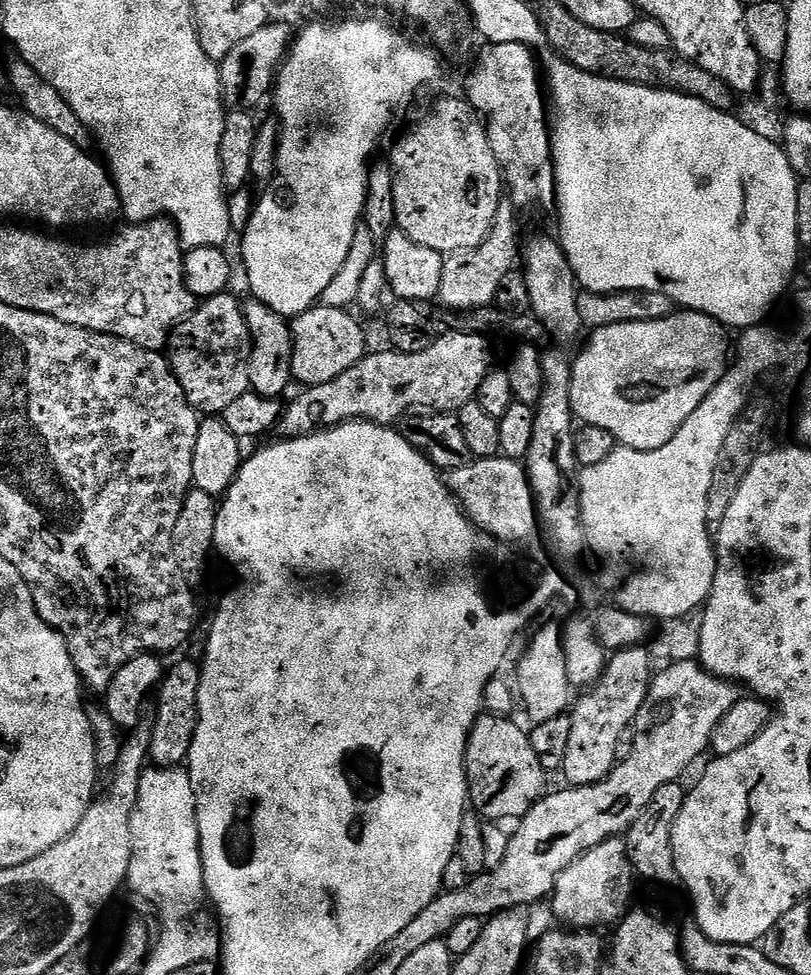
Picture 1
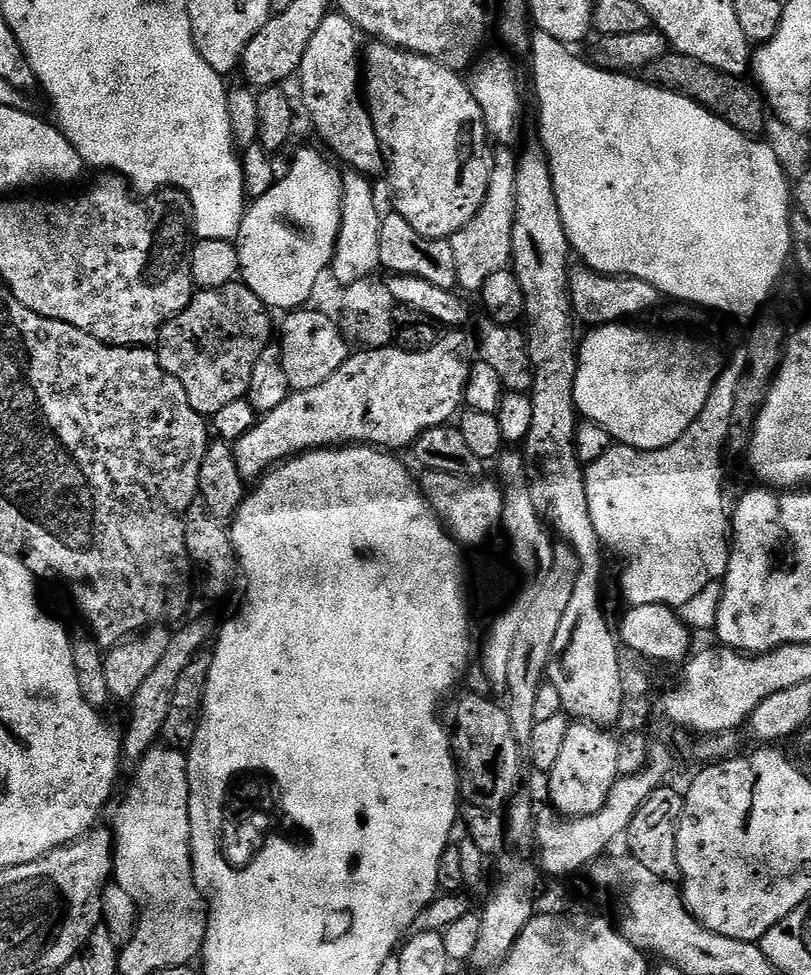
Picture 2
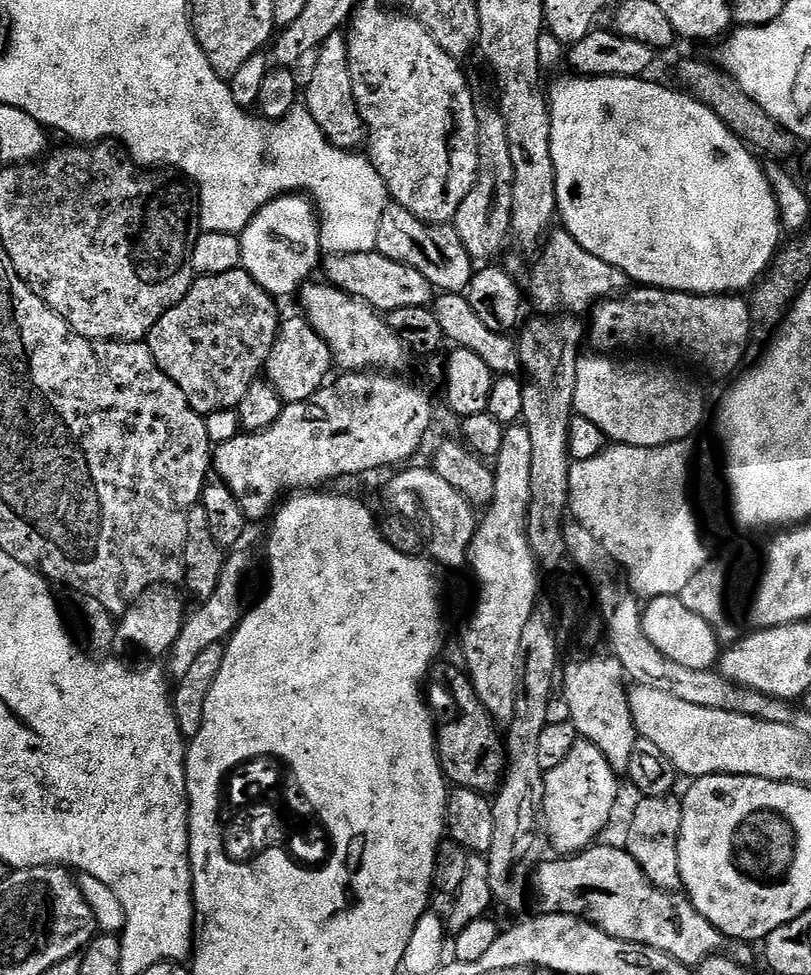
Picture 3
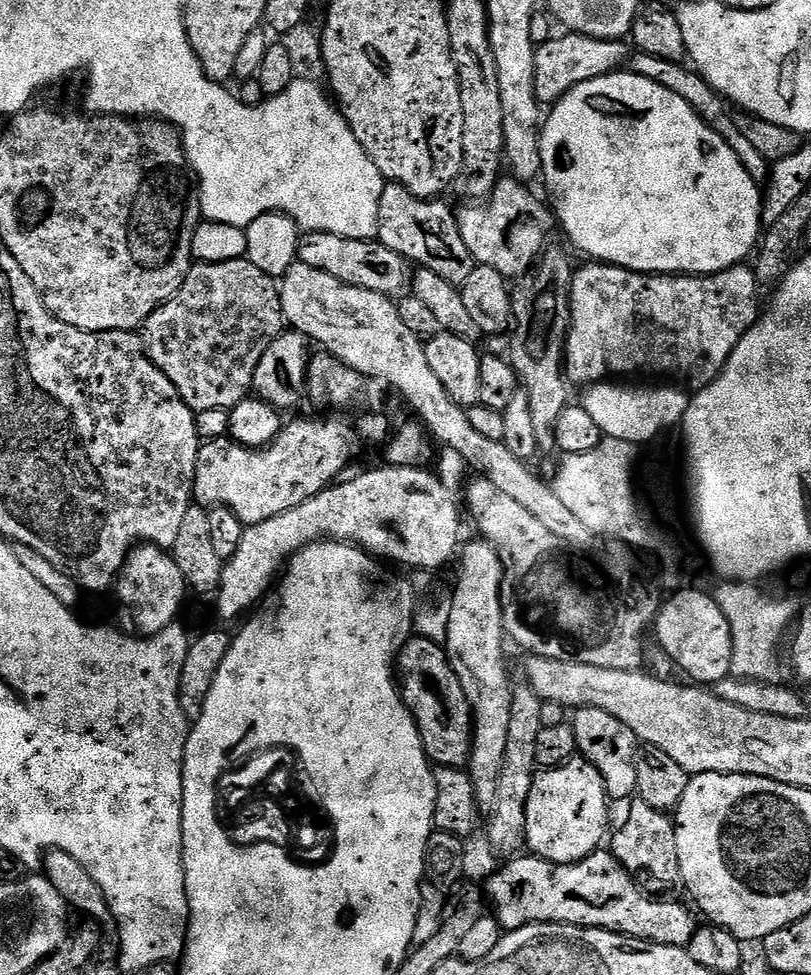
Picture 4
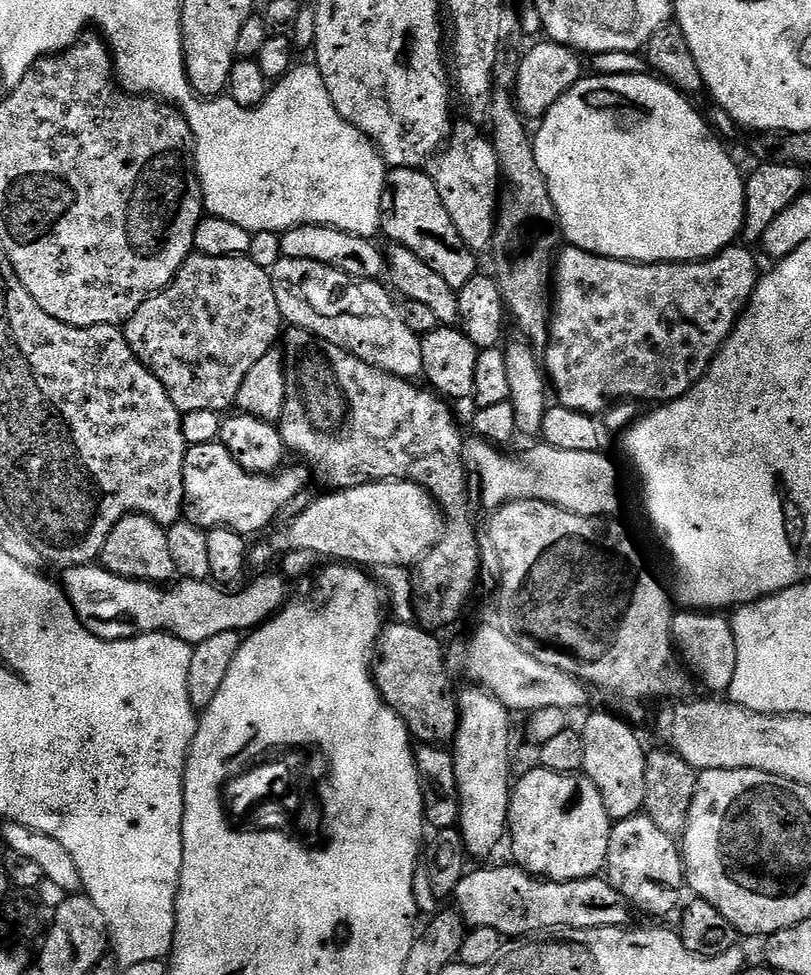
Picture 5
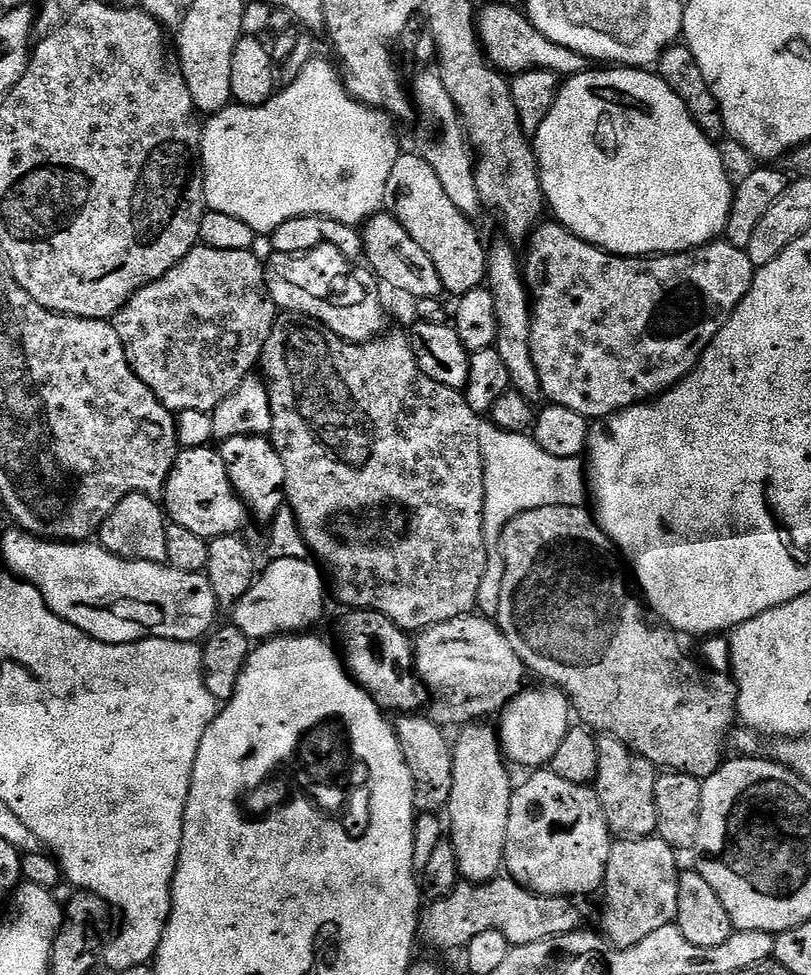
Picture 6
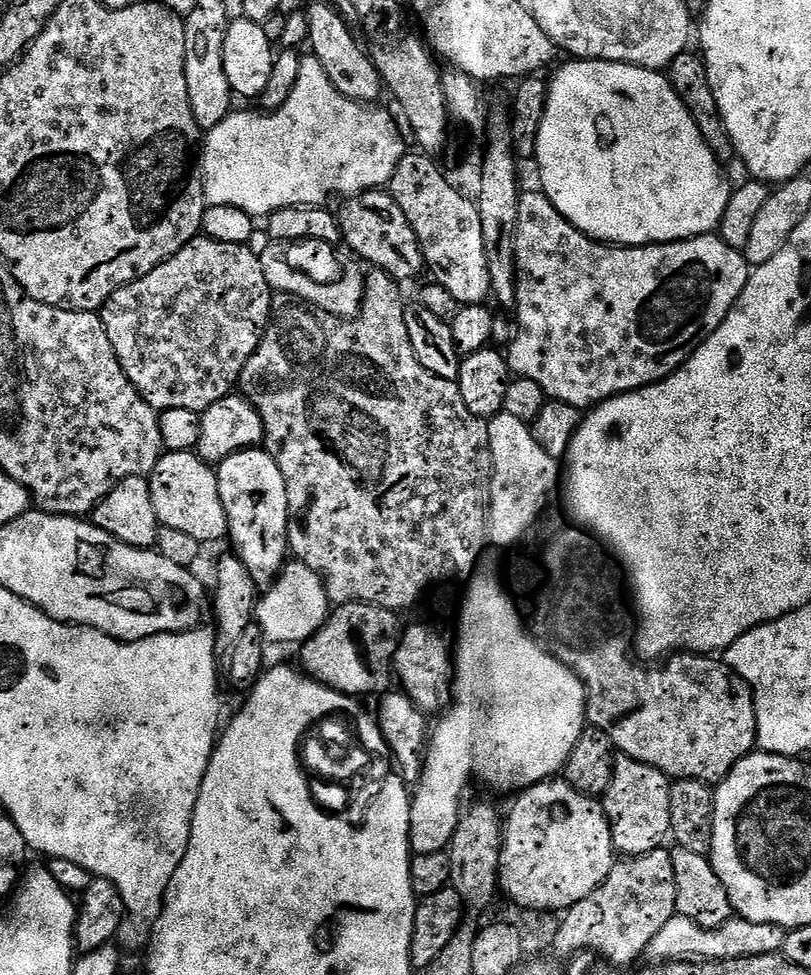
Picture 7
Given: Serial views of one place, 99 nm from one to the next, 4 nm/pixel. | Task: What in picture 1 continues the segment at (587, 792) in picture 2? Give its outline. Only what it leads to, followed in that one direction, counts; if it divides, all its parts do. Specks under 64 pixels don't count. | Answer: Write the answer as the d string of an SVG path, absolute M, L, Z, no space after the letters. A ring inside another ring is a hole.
M644 646L617 651L608 661L603 678L587 689L584 697L571 705L570 746L566 746L566 758L562 775L569 785L581 788L587 784L600 784L618 763L616 751L624 731L636 722L638 710L646 702L648 688L654 673L648 661L648 649Z

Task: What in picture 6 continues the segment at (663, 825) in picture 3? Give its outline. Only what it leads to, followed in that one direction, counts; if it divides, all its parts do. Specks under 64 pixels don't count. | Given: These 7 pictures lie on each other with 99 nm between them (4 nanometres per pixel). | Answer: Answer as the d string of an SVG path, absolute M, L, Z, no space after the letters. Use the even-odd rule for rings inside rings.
M659 835L620 838L610 850L606 878L602 889L604 913L599 931L612 948L638 946L642 938L673 923L678 914L678 886L681 865L676 865L677 849L671 848Z

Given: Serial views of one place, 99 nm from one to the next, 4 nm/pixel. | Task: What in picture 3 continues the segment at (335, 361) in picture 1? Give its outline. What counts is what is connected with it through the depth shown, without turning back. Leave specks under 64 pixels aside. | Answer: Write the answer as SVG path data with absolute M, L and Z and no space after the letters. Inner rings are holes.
M285 319L281 323L280 333L276 336L266 365L266 379L272 383L274 390L278 390L285 404L302 402L310 398L316 391L324 387L329 379L328 371L334 368L330 346L312 329L307 319L299 319Z

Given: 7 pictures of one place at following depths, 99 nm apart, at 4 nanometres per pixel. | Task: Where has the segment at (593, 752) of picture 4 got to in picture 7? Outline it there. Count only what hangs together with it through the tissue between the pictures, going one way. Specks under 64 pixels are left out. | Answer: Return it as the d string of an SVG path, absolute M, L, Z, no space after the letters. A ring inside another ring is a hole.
M620 756L612 765L610 786L604 791L602 803L613 849L621 857L641 856L665 843L664 836L666 840L670 832L670 780L660 770Z

